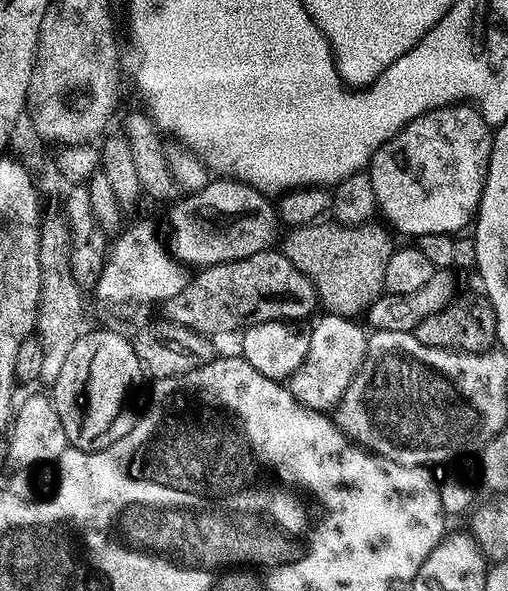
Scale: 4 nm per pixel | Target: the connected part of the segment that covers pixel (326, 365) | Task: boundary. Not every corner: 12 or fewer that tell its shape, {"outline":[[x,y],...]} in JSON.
{"outline":[[325,313],[292,395],[332,412],[364,363],[359,321]]}

